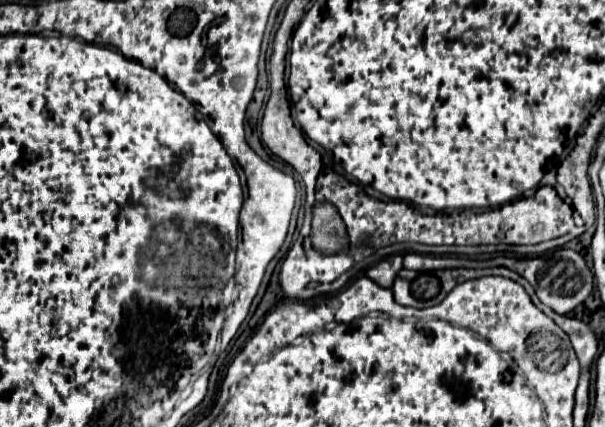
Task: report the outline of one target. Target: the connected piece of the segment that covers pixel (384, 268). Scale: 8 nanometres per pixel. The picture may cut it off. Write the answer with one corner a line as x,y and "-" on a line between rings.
391,255
391,257
379,261
377,265
373,265
367,271
367,277
371,277
381,287
391,287
393,279
399,273
401,267
403,267
403,257
401,255

